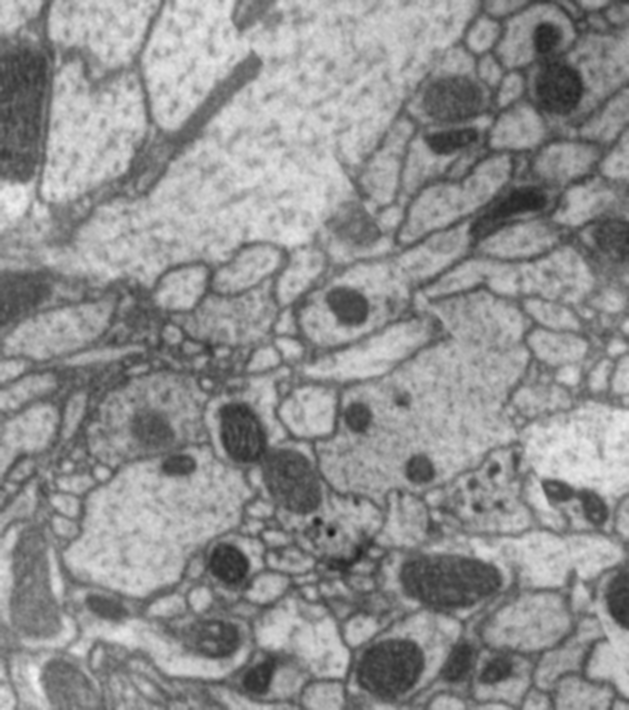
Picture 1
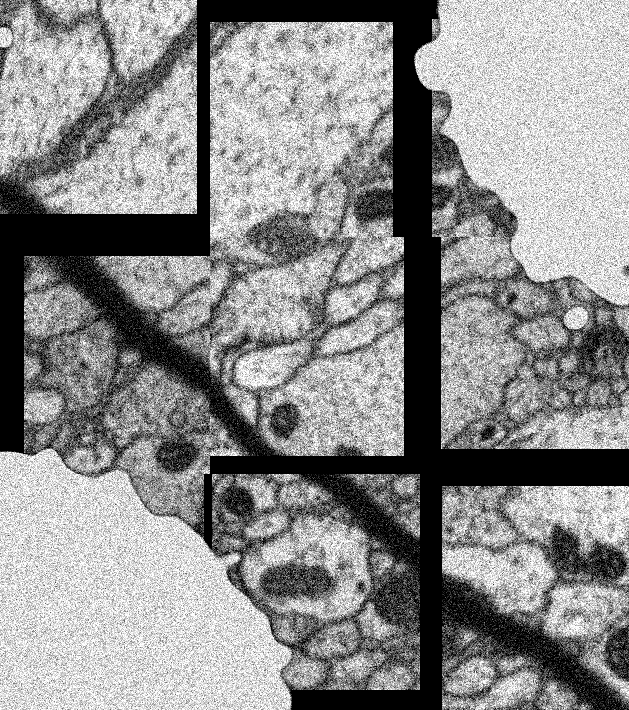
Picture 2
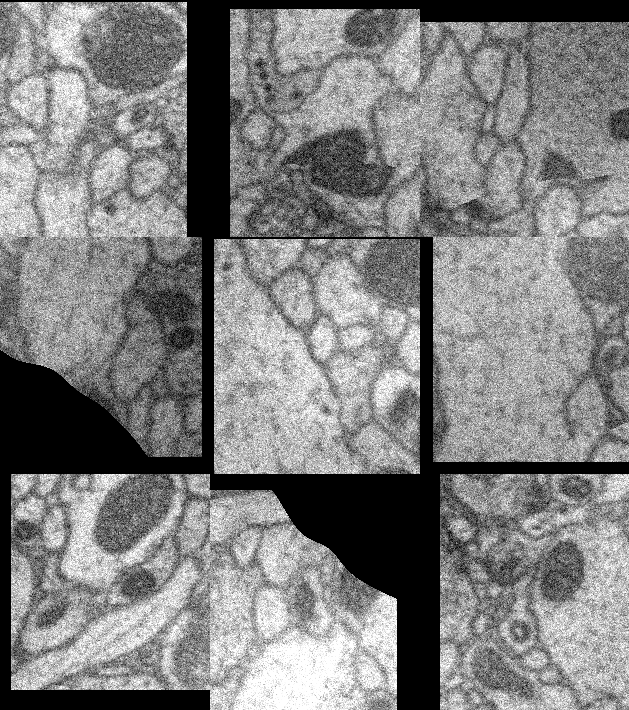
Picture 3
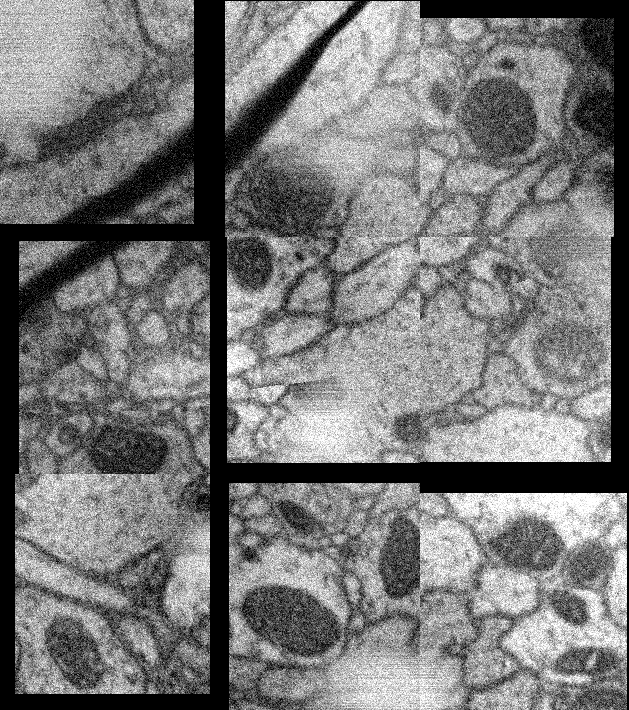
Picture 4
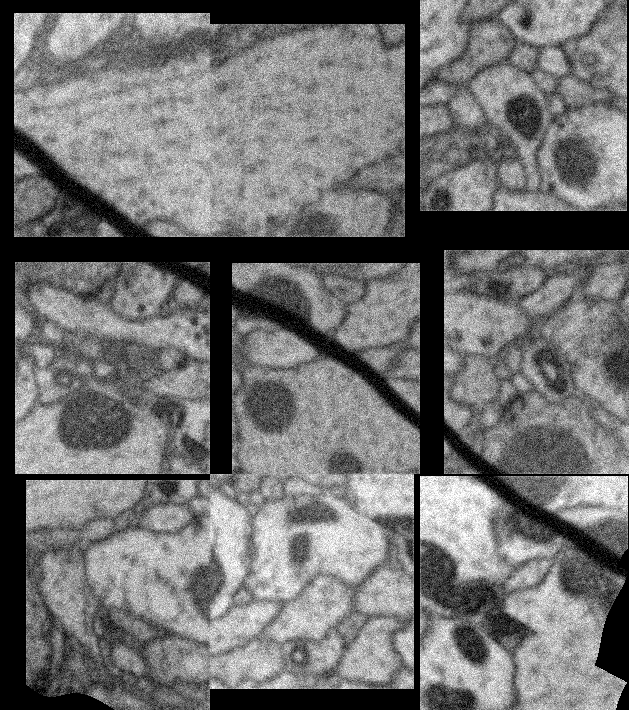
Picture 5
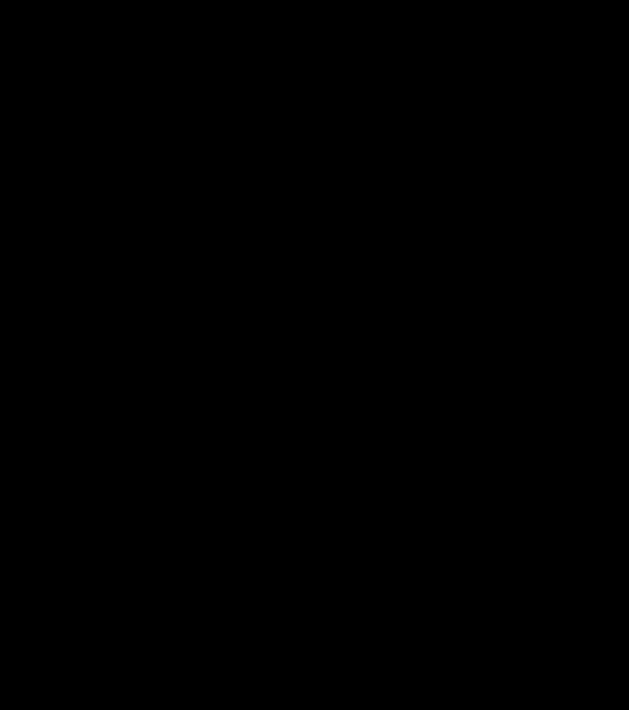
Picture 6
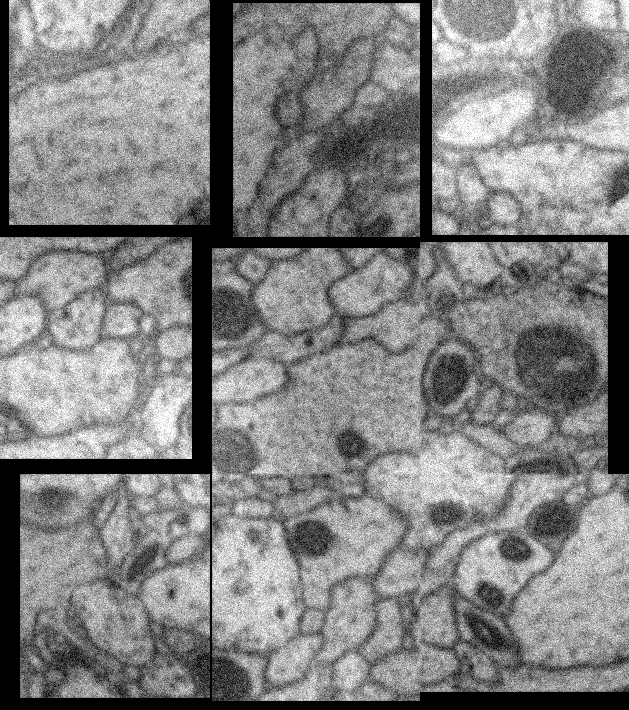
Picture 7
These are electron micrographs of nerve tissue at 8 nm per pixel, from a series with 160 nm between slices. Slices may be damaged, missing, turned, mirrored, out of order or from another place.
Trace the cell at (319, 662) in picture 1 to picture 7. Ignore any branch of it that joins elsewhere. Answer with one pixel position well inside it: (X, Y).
(241, 589)

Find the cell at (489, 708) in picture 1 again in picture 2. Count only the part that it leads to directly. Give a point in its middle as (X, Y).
(519, 690)

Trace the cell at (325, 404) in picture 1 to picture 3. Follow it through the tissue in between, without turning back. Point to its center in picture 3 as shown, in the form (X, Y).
(559, 212)

